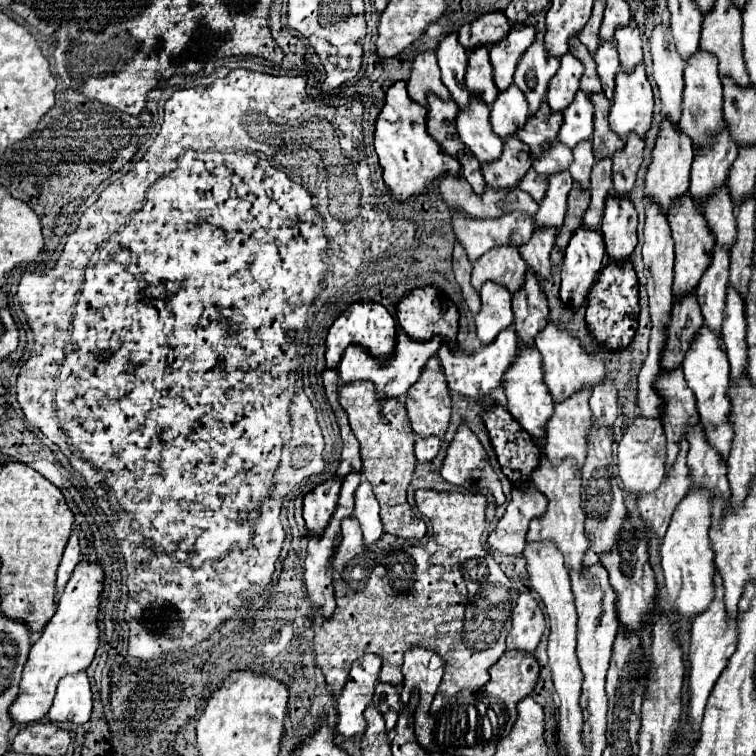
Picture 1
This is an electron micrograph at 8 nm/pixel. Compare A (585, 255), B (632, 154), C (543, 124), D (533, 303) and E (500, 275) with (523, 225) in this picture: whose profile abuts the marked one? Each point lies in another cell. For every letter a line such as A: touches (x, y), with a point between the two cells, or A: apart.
A: apart
B: apart
C: apart
D: apart
E: touches (495, 247)

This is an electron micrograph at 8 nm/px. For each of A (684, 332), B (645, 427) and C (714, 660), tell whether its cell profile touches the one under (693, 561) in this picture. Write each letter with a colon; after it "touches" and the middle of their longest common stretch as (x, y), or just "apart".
A: apart
B: apart
C: touches (713, 597)

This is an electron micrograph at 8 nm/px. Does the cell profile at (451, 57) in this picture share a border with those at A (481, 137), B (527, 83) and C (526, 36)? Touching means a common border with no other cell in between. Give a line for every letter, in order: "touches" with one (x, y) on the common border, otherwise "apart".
A: touches (467, 104)
B: apart
C: apart

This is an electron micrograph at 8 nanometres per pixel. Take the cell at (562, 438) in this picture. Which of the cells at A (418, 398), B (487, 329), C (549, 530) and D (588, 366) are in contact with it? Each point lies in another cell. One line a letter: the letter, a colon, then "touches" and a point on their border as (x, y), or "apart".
A: apart
B: apart
C: touches (559, 461)
D: touches (572, 394)

